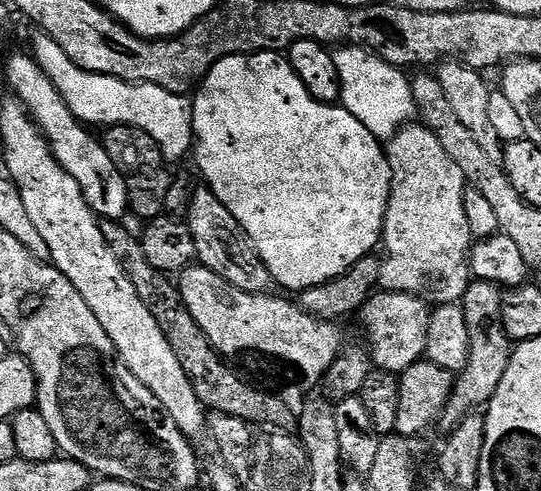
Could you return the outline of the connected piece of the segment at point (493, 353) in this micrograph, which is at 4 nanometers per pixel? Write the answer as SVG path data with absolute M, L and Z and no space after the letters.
M470 280L465 296L459 302L467 319L467 331L471 335L471 351L467 367L456 374L453 382L453 394L441 415L440 424L445 427L458 425L465 417L474 416L484 410L489 401L499 391L499 383L507 372L507 363L511 359L514 346L509 340L503 324L503 289L490 281Z

